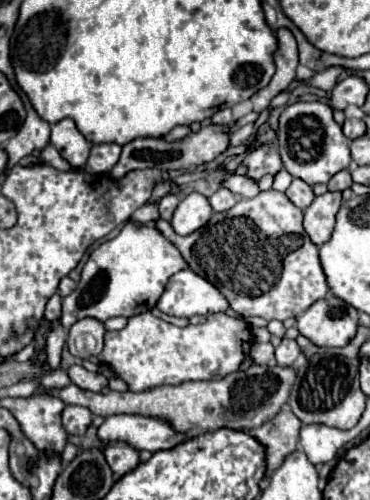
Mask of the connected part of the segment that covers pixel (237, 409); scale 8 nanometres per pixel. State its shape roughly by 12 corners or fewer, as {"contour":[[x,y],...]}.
{"contour":[[250,365],[144,393],[52,391],[94,415],[144,415],[178,433],[256,429],[294,369]]}

